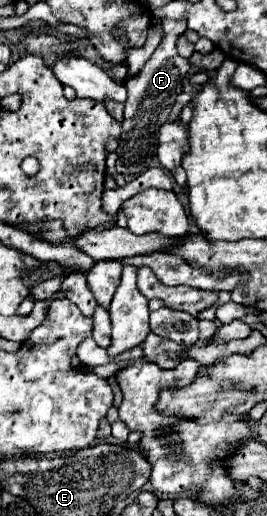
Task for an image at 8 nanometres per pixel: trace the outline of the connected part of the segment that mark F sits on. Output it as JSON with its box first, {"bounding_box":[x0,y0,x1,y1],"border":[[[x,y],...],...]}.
{"bounding_box":[116,18,190,176],"border":[[[163,18],[161,20],[162,28],[164,28],[164,36],[160,46],[154,50],[154,54],[150,56],[150,60],[144,64],[144,68],[140,70],[140,76],[134,76],[126,82],[128,88],[128,100],[126,100],[126,108],[124,108],[124,120],[122,120],[122,136],[120,136],[120,144],[118,144],[118,160],[116,160],[116,170],[122,176],[138,176],[142,172],[146,172],[156,158],[156,132],[160,128],[160,114],[166,112],[178,98],[178,94],[182,94],[184,86],[182,80],[190,70],[190,62],[186,58],[182,58],[176,52],[176,40],[180,38],[180,34],[184,34],[188,30],[186,20],[172,20]]]}

